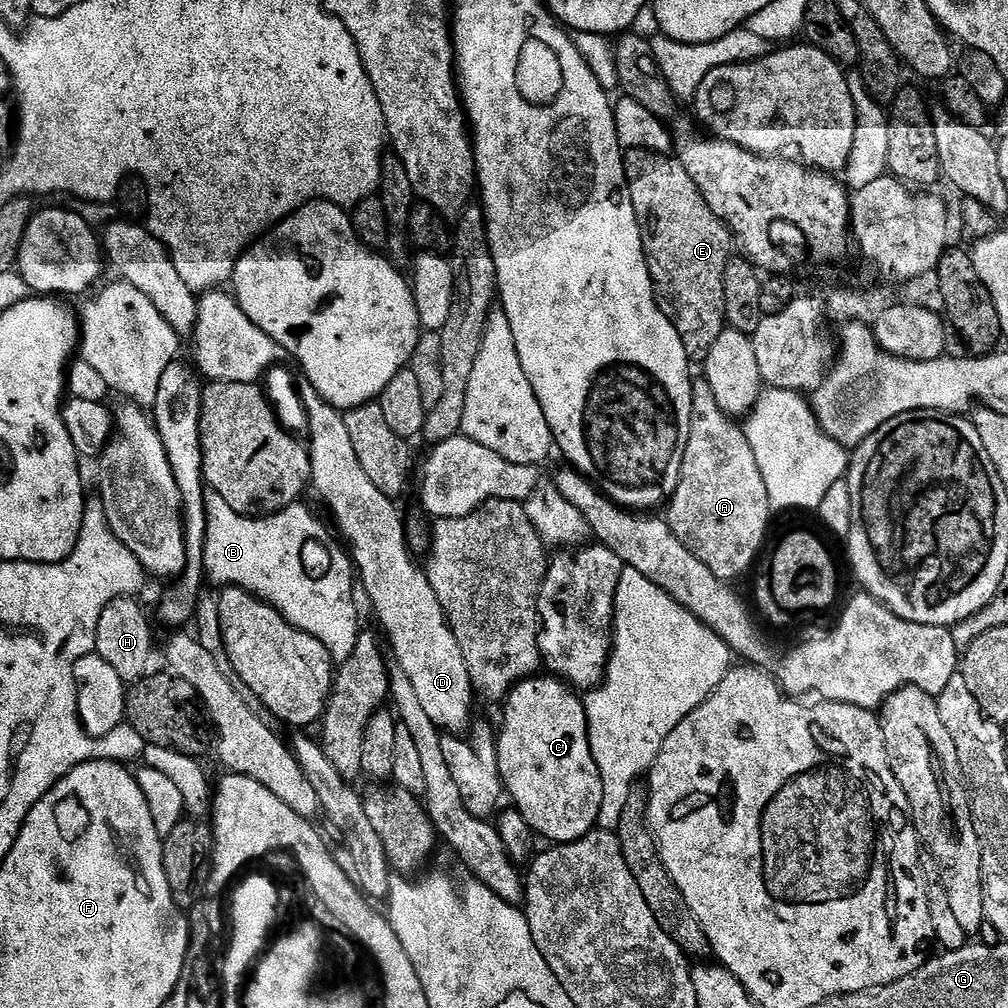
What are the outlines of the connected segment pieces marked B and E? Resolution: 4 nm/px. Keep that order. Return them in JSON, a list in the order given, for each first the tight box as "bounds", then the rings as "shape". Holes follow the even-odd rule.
[{"bounds":[202,491,362,665],"shape":[[[214,491],[207,493],[205,510],[208,532],[202,568],[207,579],[219,586],[245,588],[265,600],[298,631],[321,640],[337,665],[344,664],[354,654],[354,642],[362,631],[352,593],[354,565],[351,555],[332,541],[319,518],[304,502],[291,504],[275,516],[240,516]],[[307,556],[316,556],[316,568],[304,561]]]},{"bounds":[624,148,730,361],"shape":[[[630,148],[624,152],[624,172],[628,175],[628,189],[632,205],[636,211],[636,220],[640,223],[640,233],[644,243],[644,257],[650,270],[652,286],[656,289],[656,301],[670,318],[686,354],[693,361],[703,361],[710,346],[726,330],[726,296],[723,294],[723,271],[730,257],[728,225],[723,224],[710,210],[706,198],[694,186],[694,178],[686,174],[686,166],[675,155],[667,152],[651,152],[641,148]]]}]

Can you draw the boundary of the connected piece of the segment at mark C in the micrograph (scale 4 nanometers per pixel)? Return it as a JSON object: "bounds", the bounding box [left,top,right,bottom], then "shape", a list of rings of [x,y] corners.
{"bounds":[494,674,604,844],"shape":[[[537,674],[530,676],[526,680],[520,681],[512,687],[506,699],[503,701],[504,721],[500,724],[500,737],[495,737],[494,743],[496,746],[496,765],[500,771],[500,779],[503,780],[507,795],[512,795],[511,803],[514,805],[517,812],[520,812],[529,828],[535,835],[540,835],[548,839],[552,844],[569,844],[572,841],[577,841],[578,838],[584,837],[588,832],[593,831],[599,823],[604,810],[604,787],[602,786],[602,778],[598,774],[598,766],[594,762],[594,754],[590,750],[590,738],[588,737],[588,719],[586,718],[586,710],[584,709],[584,700],[581,697],[576,697],[577,693],[573,691],[569,685],[563,680],[551,674]]]}

